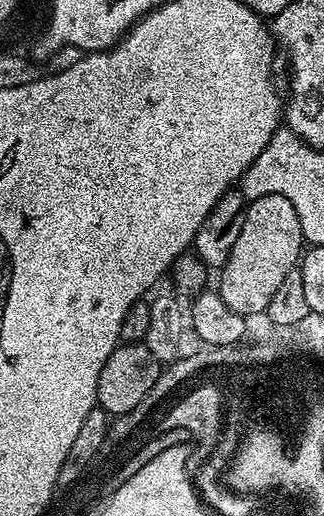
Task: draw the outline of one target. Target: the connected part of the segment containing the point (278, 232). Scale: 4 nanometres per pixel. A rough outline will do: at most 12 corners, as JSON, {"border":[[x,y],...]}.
{"border":[[283,195],[249,200],[216,292],[261,312],[304,250]]}

